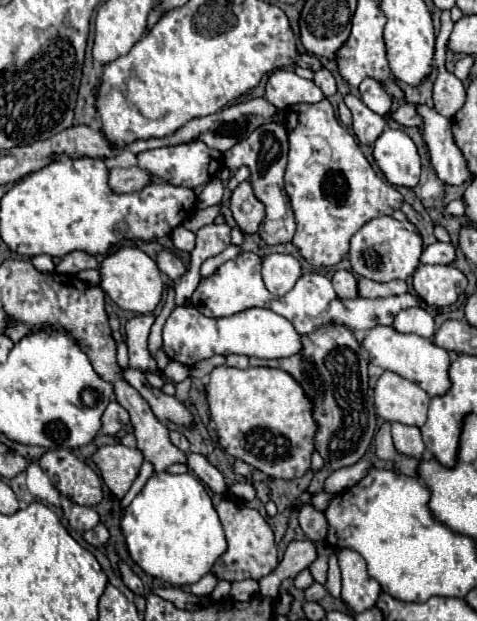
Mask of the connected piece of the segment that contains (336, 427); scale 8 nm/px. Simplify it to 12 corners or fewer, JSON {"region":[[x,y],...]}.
{"region":[[325,325],[285,359],[313,405],[313,445],[333,467],[373,441],[367,363],[353,333]]}

